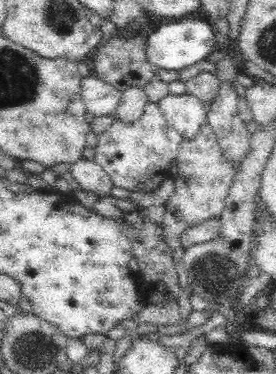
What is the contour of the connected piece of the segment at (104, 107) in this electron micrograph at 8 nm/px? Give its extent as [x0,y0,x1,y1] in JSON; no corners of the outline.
[80,74,122,117]

